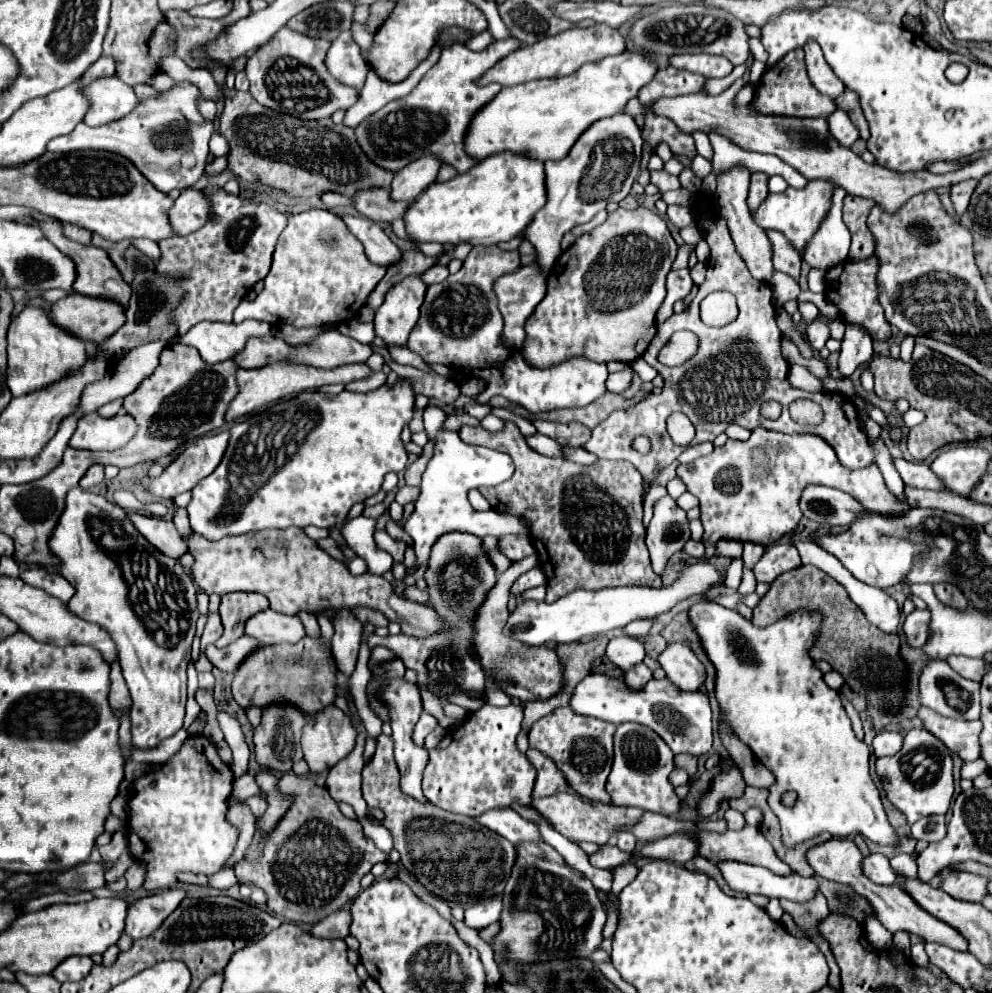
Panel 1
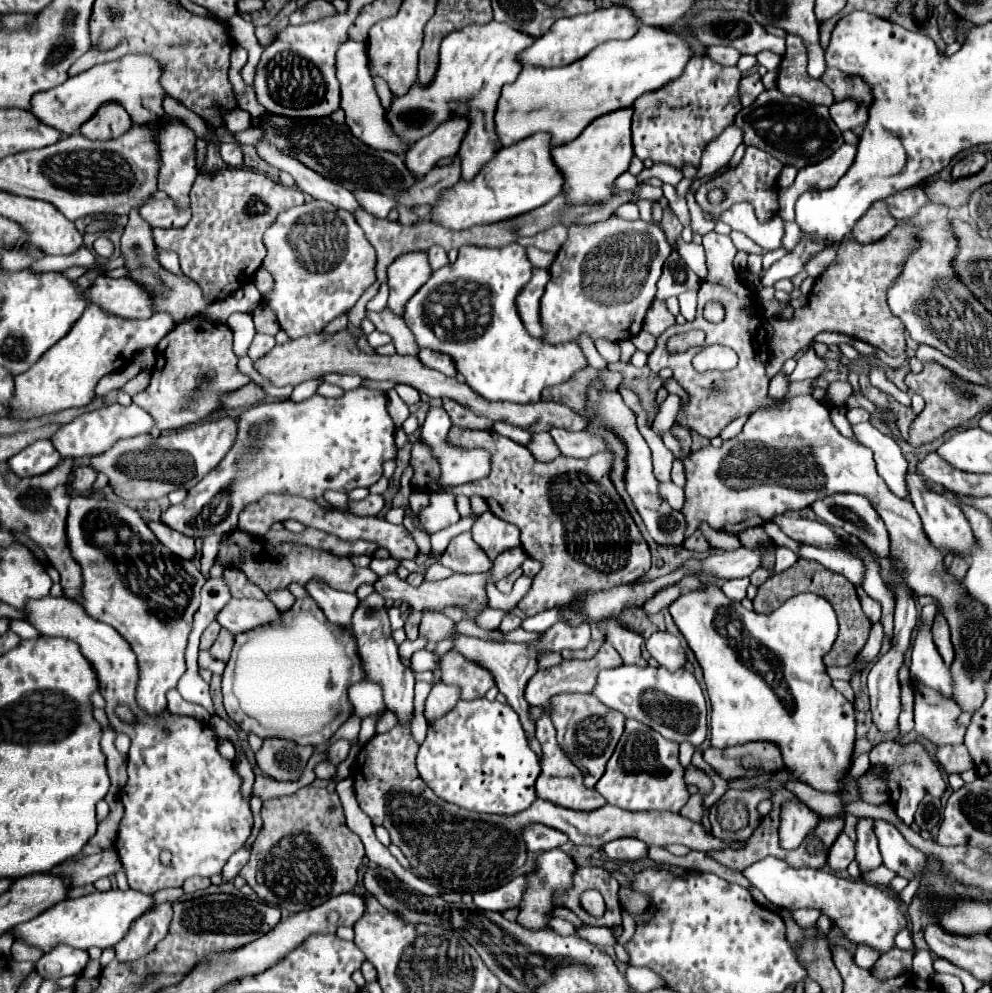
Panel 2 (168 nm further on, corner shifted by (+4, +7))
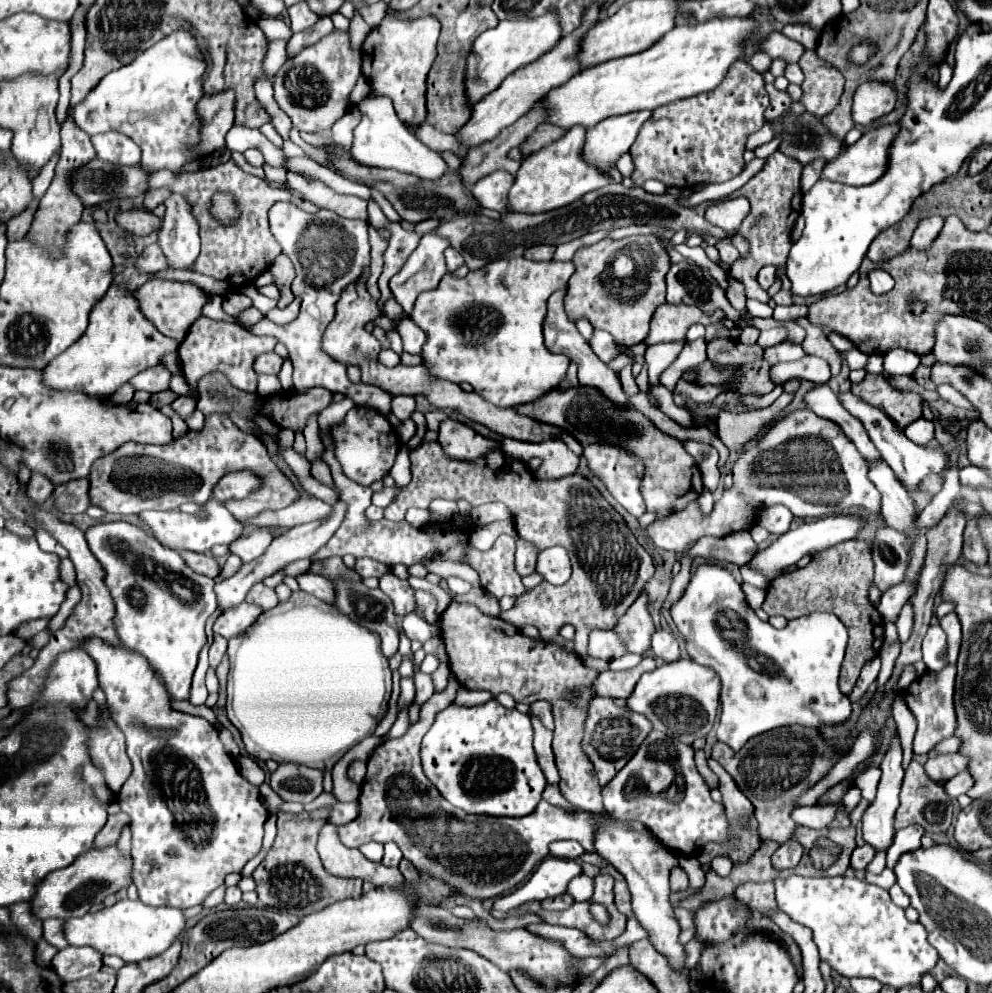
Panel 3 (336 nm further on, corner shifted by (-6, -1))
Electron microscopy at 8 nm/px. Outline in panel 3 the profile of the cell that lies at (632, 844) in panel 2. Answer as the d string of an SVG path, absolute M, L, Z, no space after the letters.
M616 824L606 830L600 830L594 838L594 850L608 860L626 880L628 890L632 894L632 912L636 920L646 928L648 940L654 946L658 954L662 954L670 968L678 974L684 974L686 966L686 950L684 944L680 944L680 926L674 916L674 908L670 904L670 886L668 876L674 866L678 866L678 856L664 846L658 846L646 832L636 832L628 826Z

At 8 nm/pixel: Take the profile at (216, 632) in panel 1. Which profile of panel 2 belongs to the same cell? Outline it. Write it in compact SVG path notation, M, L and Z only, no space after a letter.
M214 620L214 622L204 630L204 634L202 634L202 638L200 638L200 650L208 650L208 648L214 644L220 628L222 628L222 626Z

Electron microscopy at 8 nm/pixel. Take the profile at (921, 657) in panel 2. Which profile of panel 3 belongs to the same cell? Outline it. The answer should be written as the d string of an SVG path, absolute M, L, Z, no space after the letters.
M932 624L928 628L928 634L924 636L922 642L922 654L924 654L924 664L928 670L942 670L948 660L946 660L946 634L938 624Z

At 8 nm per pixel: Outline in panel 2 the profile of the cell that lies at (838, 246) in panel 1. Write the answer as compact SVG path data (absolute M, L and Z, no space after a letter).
M786 224L786 236L784 236L784 248L792 250L802 240L802 230L798 230L796 224Z

